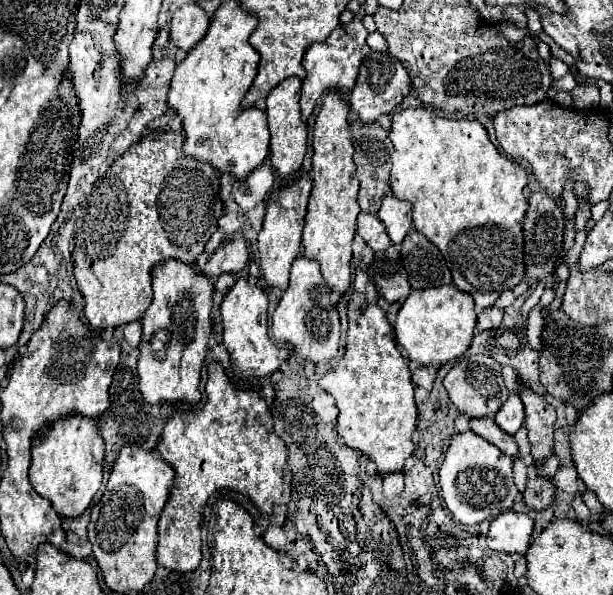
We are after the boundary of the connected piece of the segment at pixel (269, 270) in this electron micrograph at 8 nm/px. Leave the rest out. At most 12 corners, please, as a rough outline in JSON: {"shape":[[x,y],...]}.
{"shape":[[313,180],[271,192],[259,232],[261,270],[285,290],[301,254]]}

